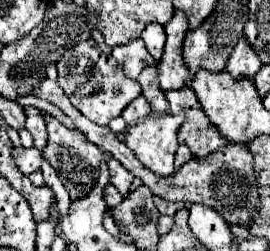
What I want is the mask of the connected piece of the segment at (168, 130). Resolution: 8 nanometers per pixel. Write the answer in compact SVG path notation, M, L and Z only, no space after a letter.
M154 114L124 132L124 144L136 158L160 176L174 172L174 154L178 146L178 126L184 114Z

